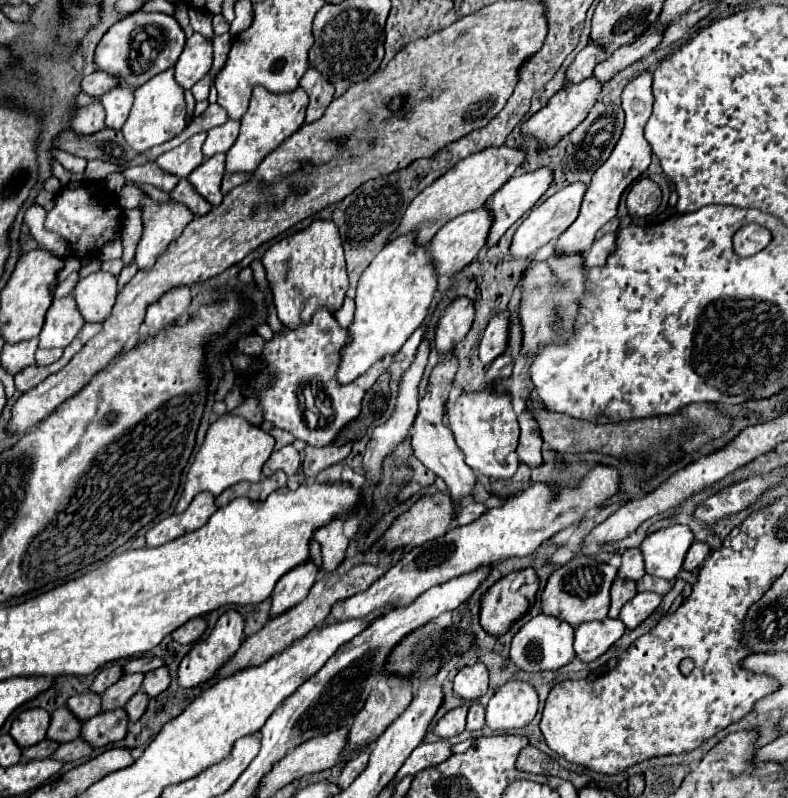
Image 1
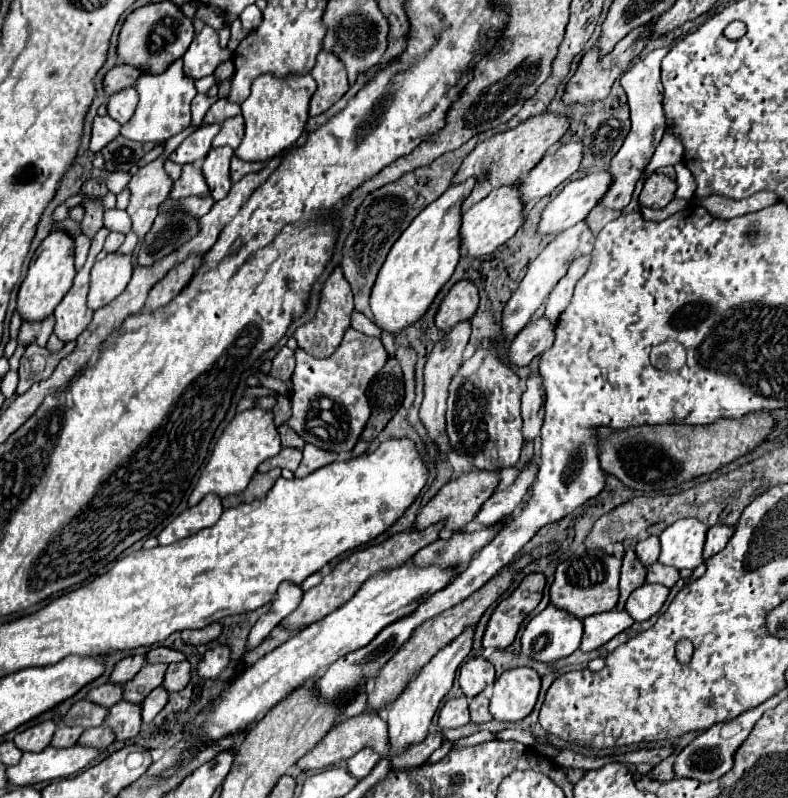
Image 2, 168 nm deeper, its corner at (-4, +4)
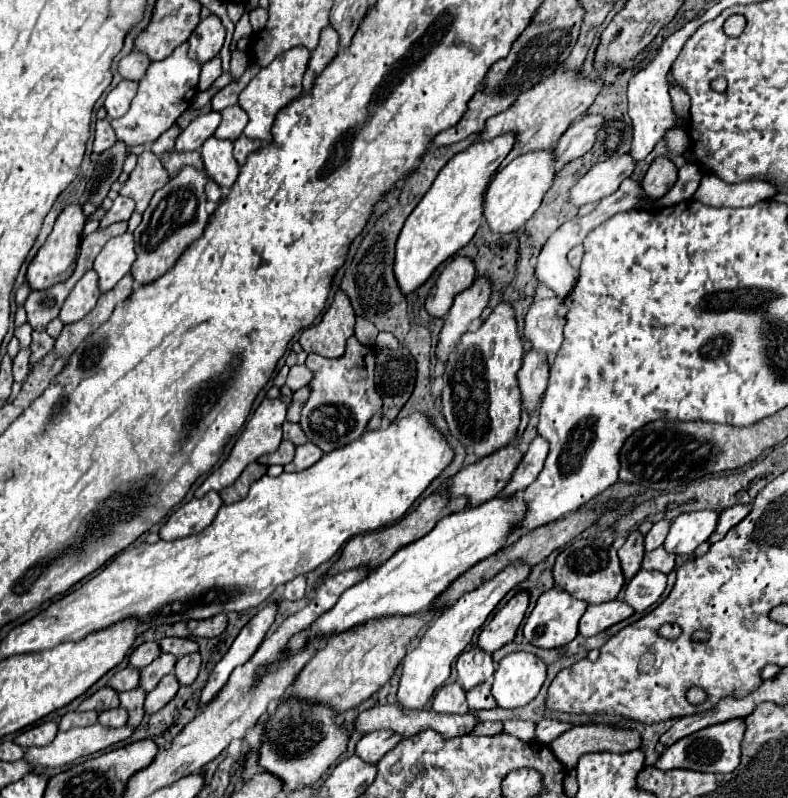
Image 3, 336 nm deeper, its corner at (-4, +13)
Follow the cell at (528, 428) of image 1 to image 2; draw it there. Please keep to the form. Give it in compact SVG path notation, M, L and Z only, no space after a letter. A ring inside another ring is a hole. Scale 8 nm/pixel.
M530 374L526 382L526 390L522 394L522 436L524 440L532 442L540 436L542 420L544 420L544 390L540 374Z

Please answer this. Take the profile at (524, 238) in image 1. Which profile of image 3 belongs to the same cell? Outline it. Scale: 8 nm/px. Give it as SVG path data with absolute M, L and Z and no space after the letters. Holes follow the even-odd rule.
M630 154L612 155L602 163L596 163L570 191L570 201L576 207L586 203L598 203L602 197L614 193L620 183L634 173L634 159Z

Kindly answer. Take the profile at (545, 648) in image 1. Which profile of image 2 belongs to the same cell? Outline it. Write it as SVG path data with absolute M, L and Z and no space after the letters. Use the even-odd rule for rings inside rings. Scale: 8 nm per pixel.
M552 604L534 616L522 632L522 654L538 662L556 662L578 650L582 622Z

